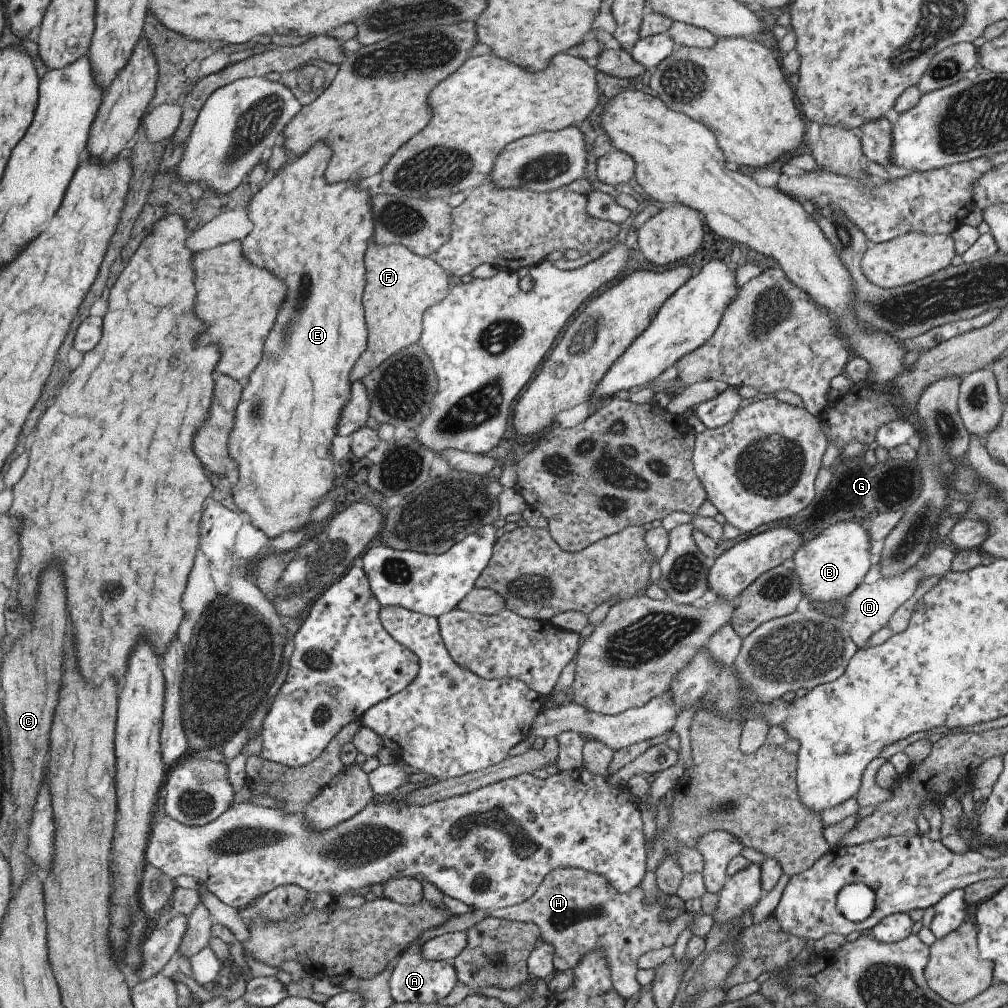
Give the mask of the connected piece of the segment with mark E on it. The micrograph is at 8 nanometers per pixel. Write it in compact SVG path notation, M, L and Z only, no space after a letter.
M318 141L318 144L314 144L306 154L289 161L288 166L284 166L250 200L248 218L250 218L253 228L250 234L241 241L242 254L250 264L254 264L254 266L258 266L262 270L268 270L274 276L280 276L288 284L286 302L284 302L284 306L280 310L280 316L278 316L272 332L268 334L268 340L266 340L266 346L264 346L264 350L266 350L264 360L252 372L250 382L248 384L243 383L240 404L236 408L234 426L232 426L232 432L230 432L228 440L229 455L232 460L236 460L239 473L238 483L229 486L229 493L232 494L236 507L241 512L244 512L243 515L250 517L250 524L254 528L258 528L258 530L264 530L268 538L280 536L286 530L300 530L310 520L310 510L314 508L314 504L312 504L314 498L324 496L332 488L334 466L332 466L332 456L330 456L328 448L332 444L332 438L336 436L336 422L340 418L340 410L342 410L344 402L348 400L348 394L352 398L350 380L348 380L350 370L356 364L356 360L360 358L360 354L366 350L366 336L368 334L366 334L364 308L362 308L362 290L364 290L364 284L366 284L365 252L368 250L368 244L373 241L372 236L374 236L375 231L372 203L370 202L371 196L368 190L362 190L362 188L340 188L340 184L328 184L324 180L324 168L327 168L331 156L332 150L330 150L330 146Z

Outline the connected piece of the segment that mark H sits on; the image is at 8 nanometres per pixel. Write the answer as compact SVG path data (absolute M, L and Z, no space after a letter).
M556 868L544 877L538 890L532 894L531 898L520 904L501 909L494 909L488 912L490 917L517 919L520 921L531 921L540 928L540 941L554 946L555 972L568 973L576 968L580 958L592 950L602 950L606 954L606 962L610 966L610 978L616 992L628 1000L634 996L641 988L636 980L639 966L636 964L638 958L651 950L658 949L661 945L666 948L676 944L678 937L686 930L690 930L692 936L705 938L713 926L713 918L704 912L688 912L680 910L679 915L673 920L662 920L661 914L672 896L680 899L677 894L665 894L661 892L657 901L648 903L644 896L642 886L632 888L631 892L618 894L614 886L598 872L587 871L581 868Z

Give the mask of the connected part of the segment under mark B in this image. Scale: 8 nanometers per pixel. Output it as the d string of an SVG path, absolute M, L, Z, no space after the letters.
M854 520L838 522L796 551L792 570L798 574L802 596L808 598L810 604L843 600L861 585L870 568L871 542L866 525L867 523L860 525Z

